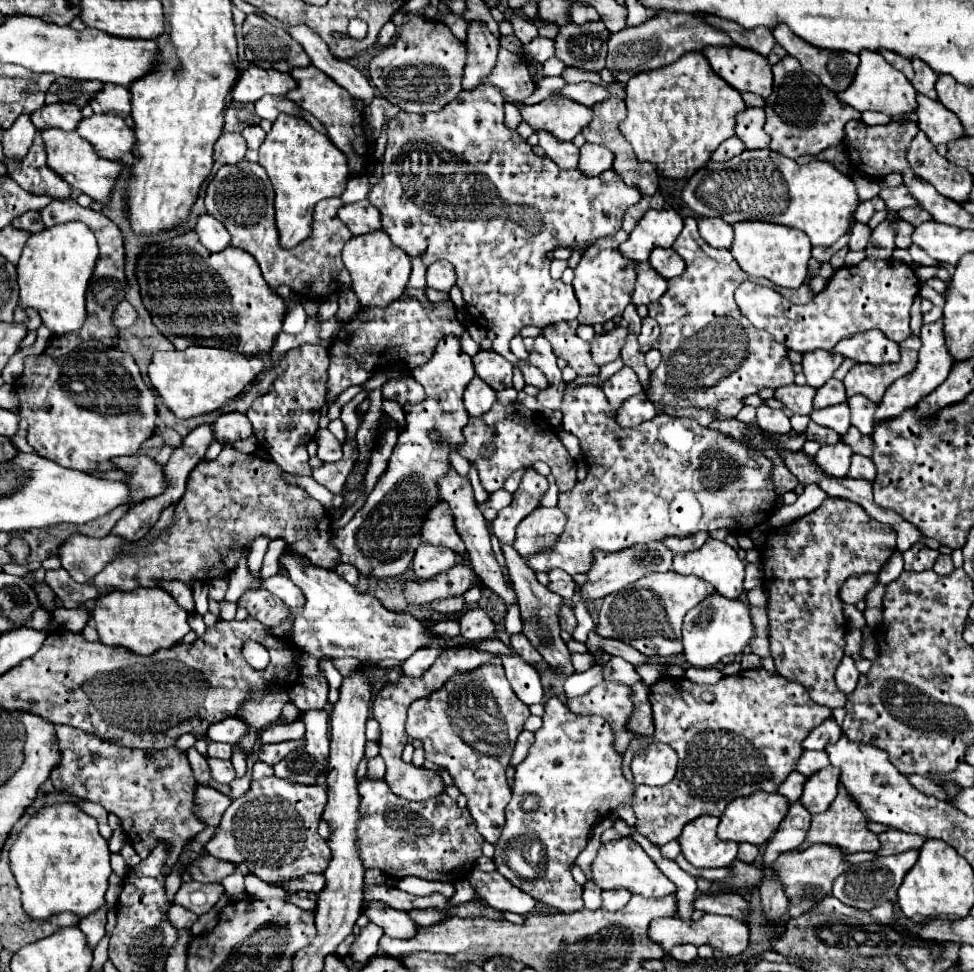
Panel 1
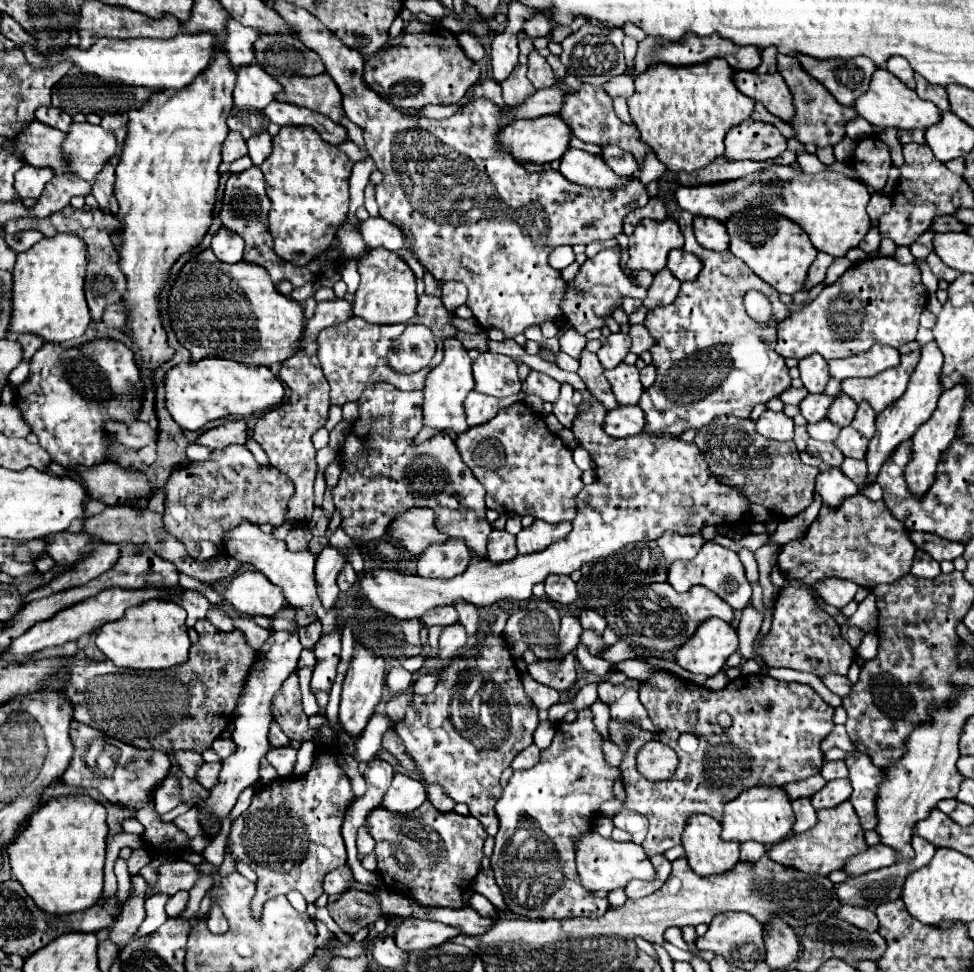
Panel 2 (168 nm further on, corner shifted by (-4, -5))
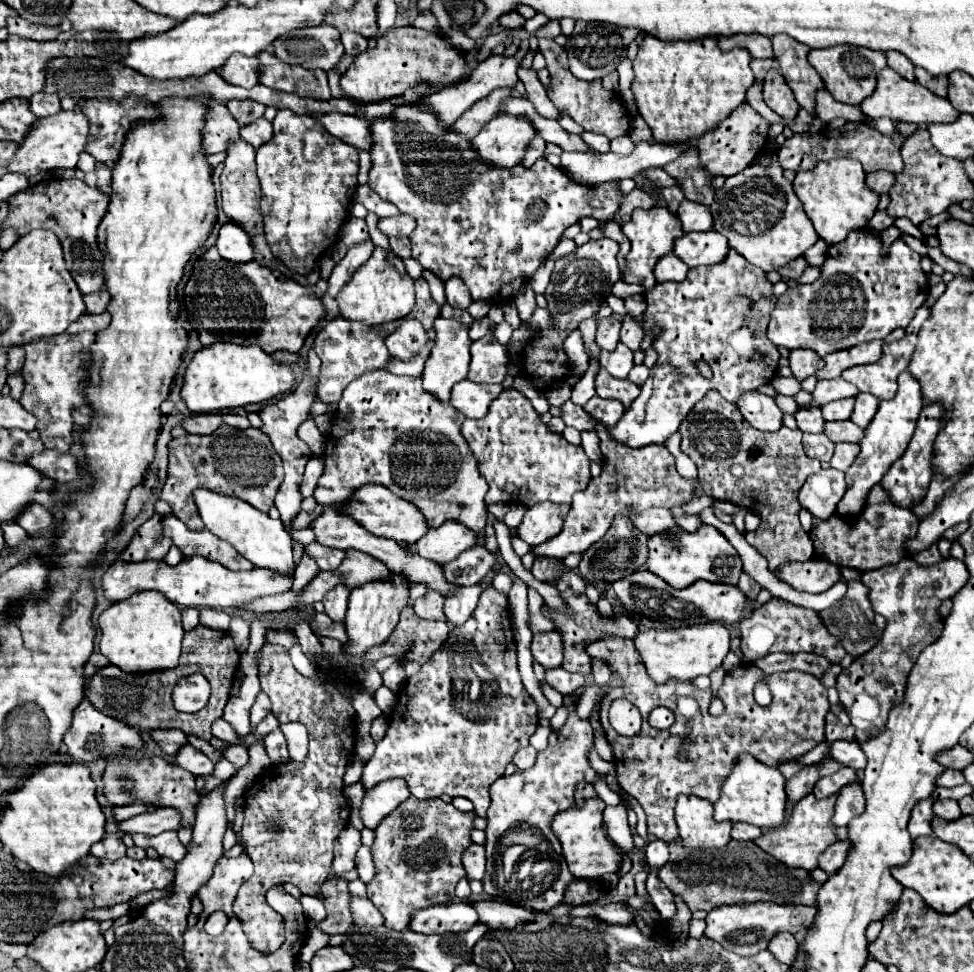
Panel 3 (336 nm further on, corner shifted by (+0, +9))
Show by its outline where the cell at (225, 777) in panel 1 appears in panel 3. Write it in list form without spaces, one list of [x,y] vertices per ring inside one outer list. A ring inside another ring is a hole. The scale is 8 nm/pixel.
[[[184,744],[184,748],[180,748],[180,752],[176,752],[174,764],[178,764],[180,768],[184,768],[196,776],[208,776],[214,772],[212,760],[190,744]]]

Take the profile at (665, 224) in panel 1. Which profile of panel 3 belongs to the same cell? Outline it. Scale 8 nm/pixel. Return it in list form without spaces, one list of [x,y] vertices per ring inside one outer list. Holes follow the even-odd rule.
[[[650,208],[650,210],[634,210],[632,220],[622,224],[622,232],[628,236],[632,250],[626,254],[626,270],[622,274],[622,280],[628,284],[640,284],[644,290],[656,286],[654,278],[654,266],[656,262],[672,252],[672,244],[676,238],[680,238],[684,232],[680,228],[680,220],[668,212],[668,208]]]

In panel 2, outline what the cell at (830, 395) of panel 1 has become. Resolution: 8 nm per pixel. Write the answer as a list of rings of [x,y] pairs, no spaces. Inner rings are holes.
[[[838,394],[836,402],[832,402],[832,406],[828,408],[828,420],[836,422],[838,426],[848,426],[854,418],[856,412],[856,402],[852,402],[852,398],[848,398],[848,394]]]

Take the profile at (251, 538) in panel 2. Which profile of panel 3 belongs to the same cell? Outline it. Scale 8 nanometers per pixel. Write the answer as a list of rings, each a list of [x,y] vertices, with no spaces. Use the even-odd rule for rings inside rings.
[[[196,490],[194,502],[198,506],[198,514],[214,536],[220,540],[230,542],[244,558],[248,558],[258,568],[270,568],[280,574],[288,574],[294,570],[292,562],[292,540],[288,530],[284,528],[282,520],[272,520],[268,514],[256,510],[248,502],[236,498],[236,496],[224,496],[216,494],[212,490]]]

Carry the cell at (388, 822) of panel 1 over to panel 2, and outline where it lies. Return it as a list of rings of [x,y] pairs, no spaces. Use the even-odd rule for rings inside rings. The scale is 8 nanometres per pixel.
[[[432,802],[424,804],[422,816],[410,814],[392,814],[382,806],[376,806],[366,816],[366,830],[376,840],[376,860],[378,860],[378,874],[382,882],[400,894],[410,896],[412,900],[420,902],[422,906],[448,906],[448,908],[462,908],[462,894],[470,888],[472,880],[480,870],[480,862],[484,858],[482,846],[486,840],[482,824],[472,816],[460,816],[456,812],[440,812],[432,806]]]

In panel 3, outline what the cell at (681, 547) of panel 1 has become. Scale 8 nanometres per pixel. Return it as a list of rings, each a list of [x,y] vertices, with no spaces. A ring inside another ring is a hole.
[[[648,508],[648,512],[640,512],[640,516],[636,516],[632,520],[632,524],[634,524],[634,528],[638,528],[640,532],[644,532],[648,536],[660,534],[660,532],[676,526],[672,512],[666,508]]]

